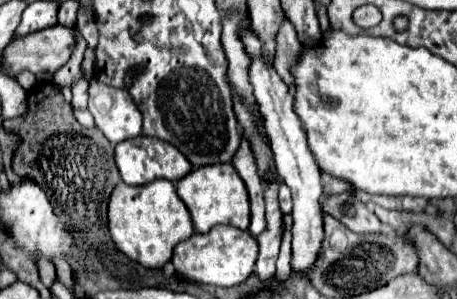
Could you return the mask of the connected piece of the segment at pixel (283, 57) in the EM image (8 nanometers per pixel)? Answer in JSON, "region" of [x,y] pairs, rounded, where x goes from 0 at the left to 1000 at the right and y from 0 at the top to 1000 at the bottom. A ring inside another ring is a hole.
{"region":[[[624,60],[611,87],[611,107],[602,120],[602,147],[606,147],[606,167],[602,167],[602,194],[597,194],[597,214],[602,214],[602,234],[611,241],[611,254],[619,268],[632,274],[637,288],[637,247],[632,247],[632,214],[637,201],[646,201],[654,187],[654,161],[659,161],[659,140],[650,134],[650,107],[641,94],[641,80]]]}

